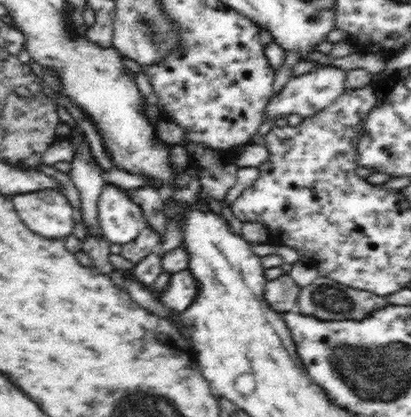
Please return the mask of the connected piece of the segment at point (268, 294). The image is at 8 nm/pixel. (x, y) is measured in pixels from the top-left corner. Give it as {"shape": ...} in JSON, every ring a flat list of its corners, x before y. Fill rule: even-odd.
{"shape":[[283,273,275,280,268,280,265,286,265,299,275,311,296,312,299,306,300,286,293,281,293,277,288,273]]}

